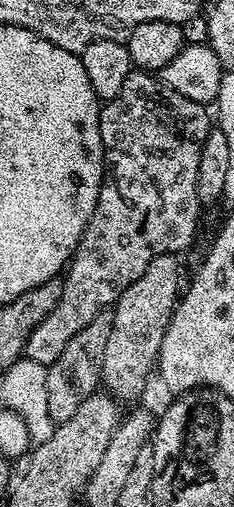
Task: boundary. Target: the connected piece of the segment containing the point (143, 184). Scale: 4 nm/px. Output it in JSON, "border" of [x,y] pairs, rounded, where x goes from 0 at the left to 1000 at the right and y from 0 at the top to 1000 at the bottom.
{"border":[[[564,138],[547,154],[530,154],[513,185],[432,207],[419,239],[444,345],[410,414],[278,531],[256,596],[239,596],[222,619],[137,651],[111,677],[107,708],[201,722],[274,698],[274,682],[291,682],[410,619],[483,609],[513,580],[615,540],[650,509],[778,501],[846,458],[855,404],[838,383],[838,335],[855,327],[855,296],[906,258],[906,229],[885,207],[821,201],[821,193],[786,193],[786,185],[752,185],[752,178],[692,164],[671,148]]]}

